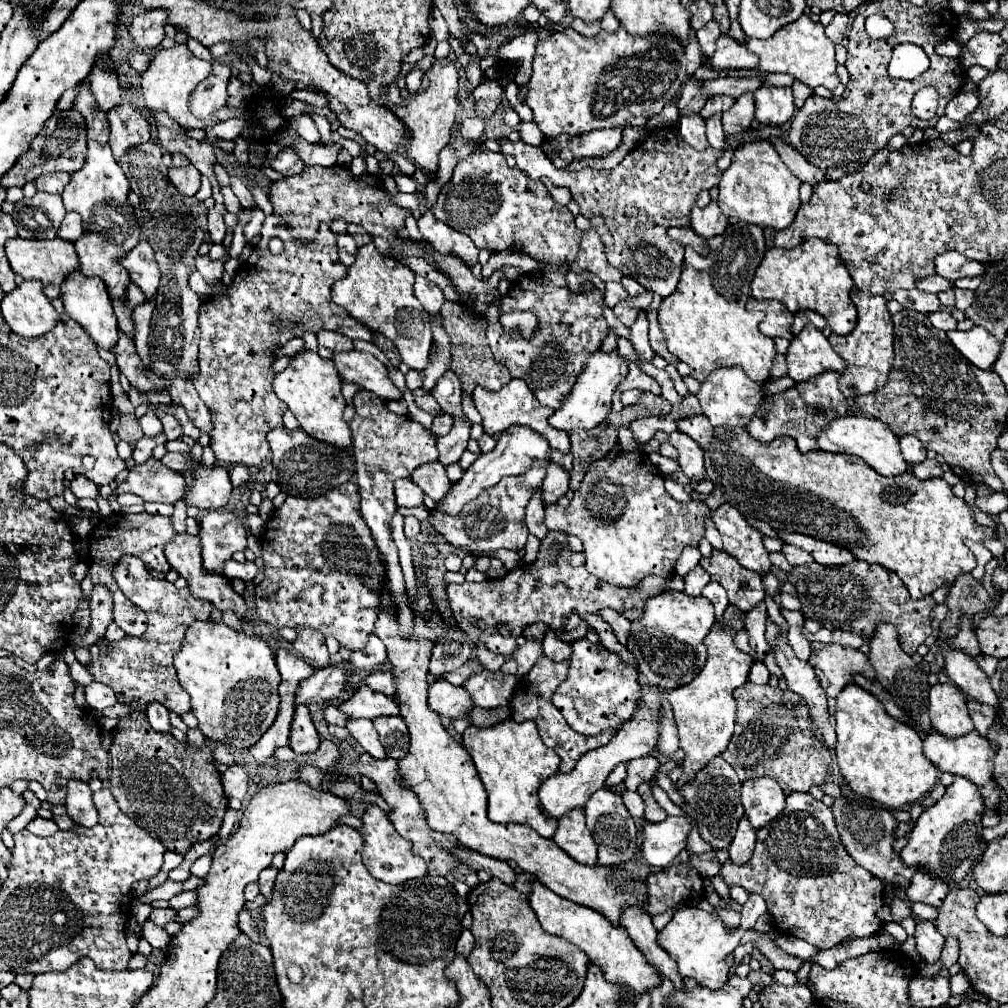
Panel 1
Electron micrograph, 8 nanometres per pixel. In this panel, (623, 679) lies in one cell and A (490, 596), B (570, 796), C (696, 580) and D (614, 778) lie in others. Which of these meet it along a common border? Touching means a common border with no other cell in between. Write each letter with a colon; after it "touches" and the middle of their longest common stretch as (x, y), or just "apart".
A: touches (582, 637)
B: touches (633, 713)
C: apart
D: apart

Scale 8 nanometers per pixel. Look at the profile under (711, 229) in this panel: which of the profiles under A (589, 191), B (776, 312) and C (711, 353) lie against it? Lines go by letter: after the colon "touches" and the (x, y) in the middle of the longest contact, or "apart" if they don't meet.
A: touches (689, 215)
B: apart
C: touches (721, 233)

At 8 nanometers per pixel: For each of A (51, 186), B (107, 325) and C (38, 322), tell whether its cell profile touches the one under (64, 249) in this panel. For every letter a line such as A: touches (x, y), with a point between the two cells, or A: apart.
A: apart
B: touches (65, 281)
C: touches (42, 287)

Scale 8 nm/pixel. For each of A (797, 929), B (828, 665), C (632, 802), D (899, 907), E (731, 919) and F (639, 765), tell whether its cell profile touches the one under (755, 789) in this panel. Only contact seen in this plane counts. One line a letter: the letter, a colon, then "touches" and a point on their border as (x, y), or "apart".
A: touches (776, 816)
B: apart
C: apart
D: apart
E: apart
F: apart

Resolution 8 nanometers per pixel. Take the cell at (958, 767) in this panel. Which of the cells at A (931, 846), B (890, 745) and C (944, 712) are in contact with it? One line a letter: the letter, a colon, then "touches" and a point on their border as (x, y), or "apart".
A: touches (969, 779)
B: touches (927, 757)
C: touches (950, 736)

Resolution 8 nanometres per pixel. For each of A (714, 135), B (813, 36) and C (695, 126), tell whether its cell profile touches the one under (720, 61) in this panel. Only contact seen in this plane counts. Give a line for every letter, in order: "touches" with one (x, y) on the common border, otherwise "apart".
A: apart
B: touches (752, 53)
C: apart

